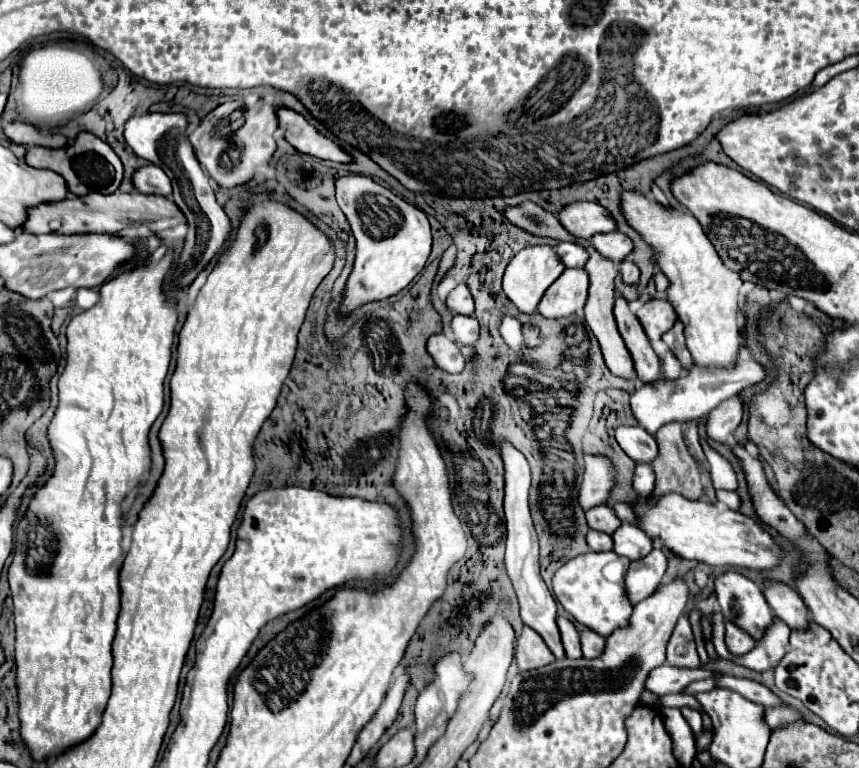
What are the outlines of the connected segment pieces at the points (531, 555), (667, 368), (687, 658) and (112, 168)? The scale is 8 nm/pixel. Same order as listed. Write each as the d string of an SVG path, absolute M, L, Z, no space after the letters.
M503 442L501 446L501 458L505 462L505 518L507 518L507 552L505 552L505 566L507 574L513 582L513 588L519 598L521 606L521 620L539 632L539 636L545 640L549 650L555 654L555 658L565 658L563 654L563 642L559 628L555 624L557 618L557 602L553 594L547 590L541 572L539 572L539 542L533 528L533 520L529 514L529 488L531 488L531 472L529 464L523 458L519 450L515 450L509 442Z
M667 350L665 354L662 369L665 377L669 380L679 378L682 373L681 363L670 350Z
M681 616L673 636L669 638L667 644L667 664L671 666L685 666L685 668L697 668L699 660L697 660L697 650L695 650L695 640L693 640L693 632L689 626L689 618Z
M83 132L81 138L77 138L73 146L67 146L61 150L49 150L41 146L27 148L25 162L33 168L45 168L45 170L53 170L61 174L67 180L69 192L79 194L79 196L89 194L91 190L99 190L101 194L113 194L119 188L121 178L123 178L123 164L117 158L117 154L111 150L111 146L87 132Z

